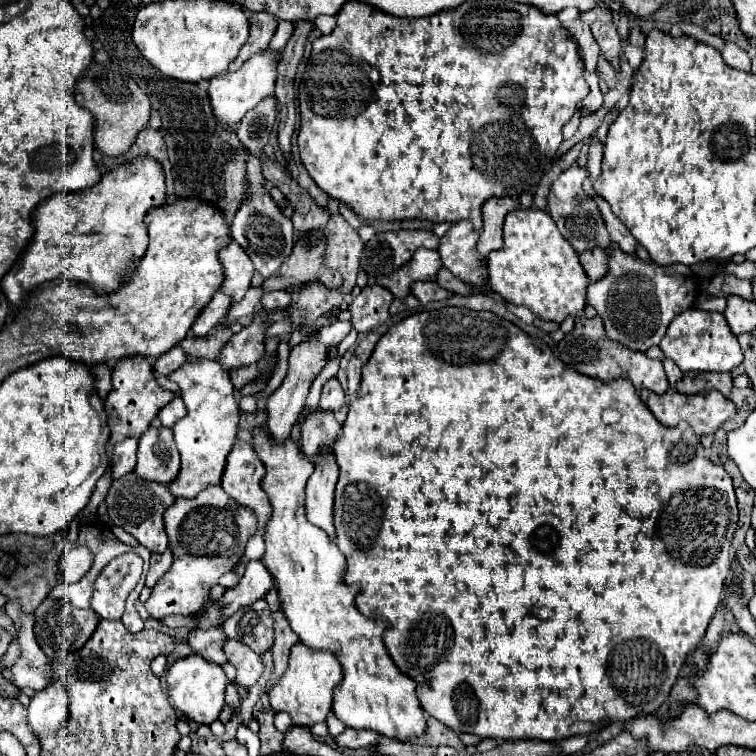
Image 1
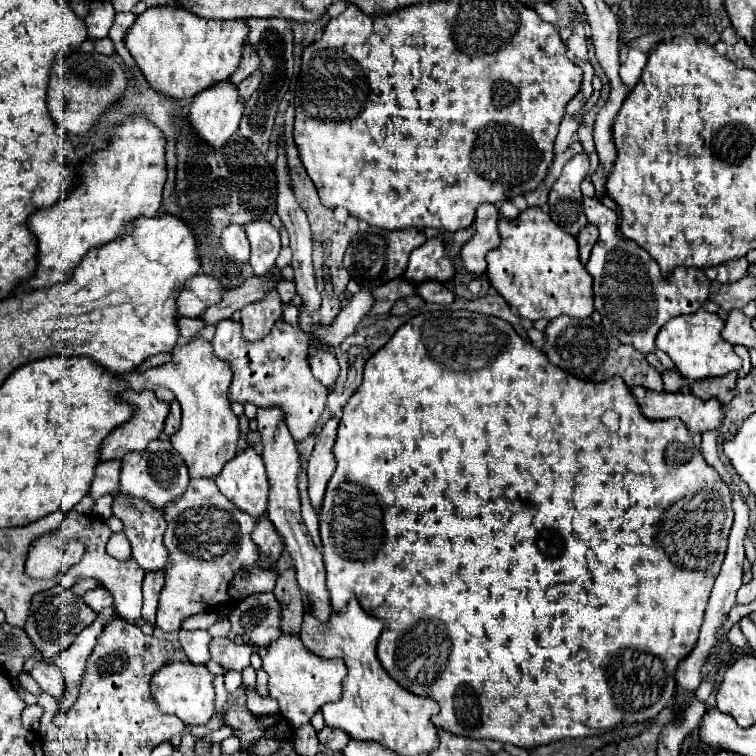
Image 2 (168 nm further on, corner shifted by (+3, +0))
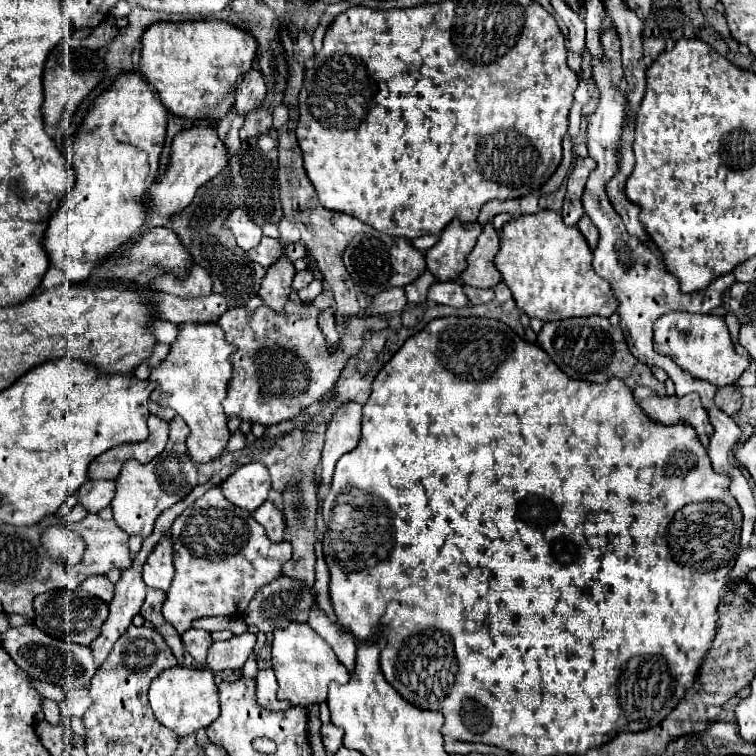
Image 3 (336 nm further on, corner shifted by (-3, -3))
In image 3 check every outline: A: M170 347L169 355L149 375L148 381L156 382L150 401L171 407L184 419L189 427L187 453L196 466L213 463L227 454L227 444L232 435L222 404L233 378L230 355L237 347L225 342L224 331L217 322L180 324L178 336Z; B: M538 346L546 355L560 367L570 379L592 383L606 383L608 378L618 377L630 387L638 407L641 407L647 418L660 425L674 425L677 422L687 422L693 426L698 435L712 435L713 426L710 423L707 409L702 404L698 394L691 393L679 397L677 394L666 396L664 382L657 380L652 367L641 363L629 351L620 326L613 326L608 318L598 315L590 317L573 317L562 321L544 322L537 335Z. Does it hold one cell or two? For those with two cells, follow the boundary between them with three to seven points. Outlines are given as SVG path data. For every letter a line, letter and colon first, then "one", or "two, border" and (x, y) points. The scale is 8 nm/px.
A: one
B: two, border (631, 389), (634, 386), (643, 385), (651, 388), (657, 394), (665, 396)

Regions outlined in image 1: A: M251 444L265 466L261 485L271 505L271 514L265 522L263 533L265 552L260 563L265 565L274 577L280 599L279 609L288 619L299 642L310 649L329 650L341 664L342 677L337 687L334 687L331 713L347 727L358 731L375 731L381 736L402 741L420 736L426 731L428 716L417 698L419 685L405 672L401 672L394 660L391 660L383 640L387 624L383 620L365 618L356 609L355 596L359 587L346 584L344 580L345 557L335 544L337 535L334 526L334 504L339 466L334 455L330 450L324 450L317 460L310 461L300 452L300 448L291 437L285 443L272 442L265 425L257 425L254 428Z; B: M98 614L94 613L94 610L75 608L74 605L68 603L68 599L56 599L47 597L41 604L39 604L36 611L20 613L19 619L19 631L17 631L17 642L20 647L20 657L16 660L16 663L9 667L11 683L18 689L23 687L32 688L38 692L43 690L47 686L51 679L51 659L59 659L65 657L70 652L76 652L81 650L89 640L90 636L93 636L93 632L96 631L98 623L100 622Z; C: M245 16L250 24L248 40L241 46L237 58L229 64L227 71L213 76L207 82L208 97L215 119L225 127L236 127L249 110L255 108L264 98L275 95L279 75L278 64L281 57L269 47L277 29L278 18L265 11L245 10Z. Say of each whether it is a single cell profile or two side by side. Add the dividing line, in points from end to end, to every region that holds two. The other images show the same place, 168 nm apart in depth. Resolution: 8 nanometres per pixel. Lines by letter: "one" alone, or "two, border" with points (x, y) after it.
A: two, border (314, 462), (313, 469), (305, 481), (304, 514), (309, 521), (314, 523), (334, 541)
B: two, border (33, 612), (35, 640), (50, 659)
C: two, border (269, 47), (252, 55), (233, 71), (226, 71)

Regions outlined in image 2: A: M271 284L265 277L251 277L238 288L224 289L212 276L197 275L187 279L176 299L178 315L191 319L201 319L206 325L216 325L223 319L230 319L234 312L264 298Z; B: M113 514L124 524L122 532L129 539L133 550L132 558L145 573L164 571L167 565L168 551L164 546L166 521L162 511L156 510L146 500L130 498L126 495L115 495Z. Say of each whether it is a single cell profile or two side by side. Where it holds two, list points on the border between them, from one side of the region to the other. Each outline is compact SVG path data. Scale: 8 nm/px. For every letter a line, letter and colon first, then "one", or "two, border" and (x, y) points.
A: two, border (224, 289), (221, 293), (221, 299), (210, 306), (200, 318)
B: one

